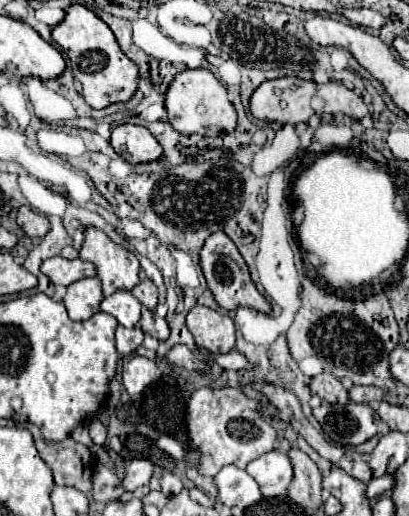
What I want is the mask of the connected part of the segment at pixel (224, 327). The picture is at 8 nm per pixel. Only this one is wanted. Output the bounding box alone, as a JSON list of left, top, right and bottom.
[187,306,235,354]

